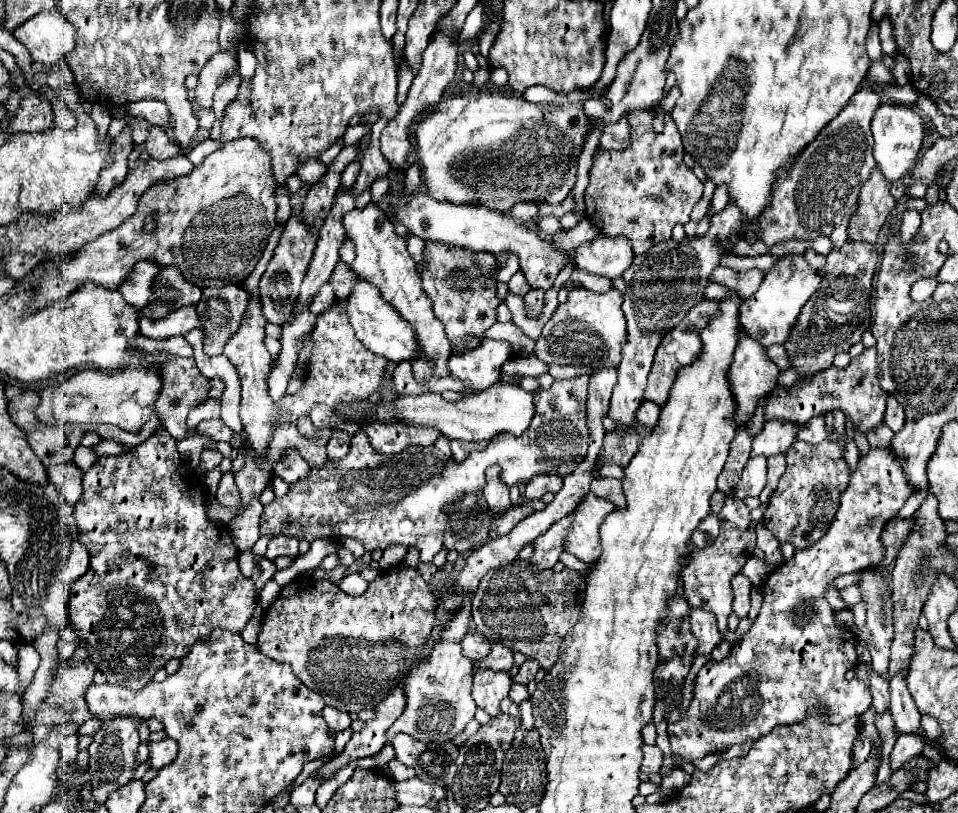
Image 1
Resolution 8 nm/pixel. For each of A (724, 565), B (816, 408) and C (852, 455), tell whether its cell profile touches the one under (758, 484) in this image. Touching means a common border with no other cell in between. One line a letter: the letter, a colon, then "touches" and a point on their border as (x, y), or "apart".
A: touches (735, 499)
B: apart
C: apart

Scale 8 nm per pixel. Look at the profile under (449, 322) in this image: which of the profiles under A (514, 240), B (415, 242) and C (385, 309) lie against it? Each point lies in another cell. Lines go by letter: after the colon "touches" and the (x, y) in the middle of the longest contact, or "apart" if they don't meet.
A: touches (451, 244)
B: touches (423, 253)
C: apart

